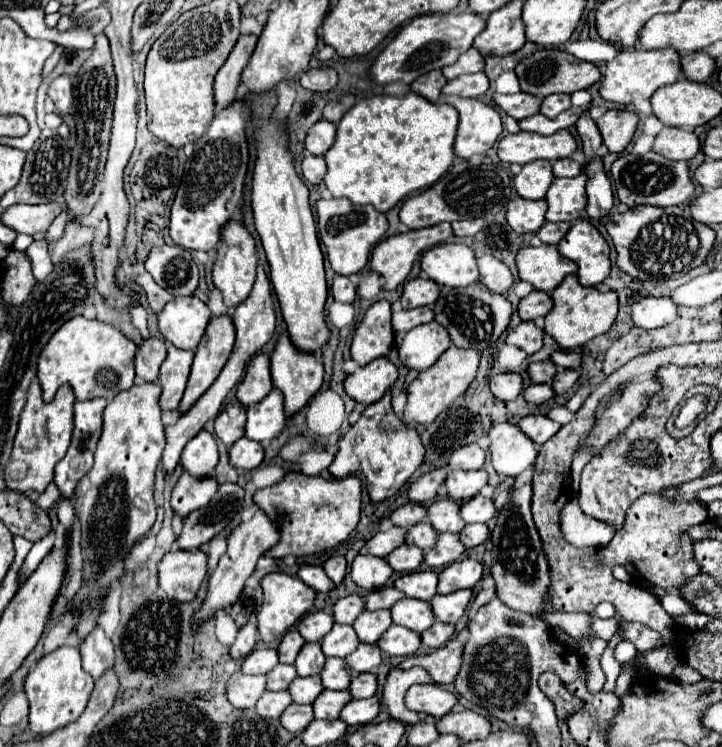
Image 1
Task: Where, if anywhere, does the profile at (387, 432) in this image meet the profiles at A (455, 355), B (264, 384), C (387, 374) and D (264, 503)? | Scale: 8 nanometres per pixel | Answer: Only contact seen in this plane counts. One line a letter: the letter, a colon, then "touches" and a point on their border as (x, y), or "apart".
A: touches (404, 422)
B: apart
C: touches (378, 400)
D: touches (347, 477)

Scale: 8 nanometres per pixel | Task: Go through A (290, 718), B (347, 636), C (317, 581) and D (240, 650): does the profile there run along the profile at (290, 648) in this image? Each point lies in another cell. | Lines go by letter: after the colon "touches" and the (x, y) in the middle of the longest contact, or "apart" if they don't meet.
A: apart
B: apart
C: apart
D: apart

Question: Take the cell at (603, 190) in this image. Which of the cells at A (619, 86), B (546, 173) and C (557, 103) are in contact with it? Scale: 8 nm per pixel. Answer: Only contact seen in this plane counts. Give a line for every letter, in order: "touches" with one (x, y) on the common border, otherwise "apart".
A: apart
B: apart
C: apart

